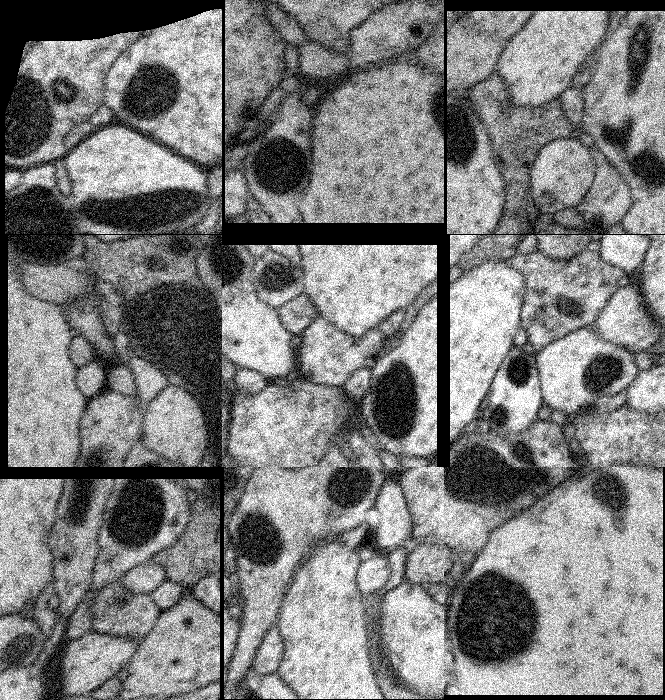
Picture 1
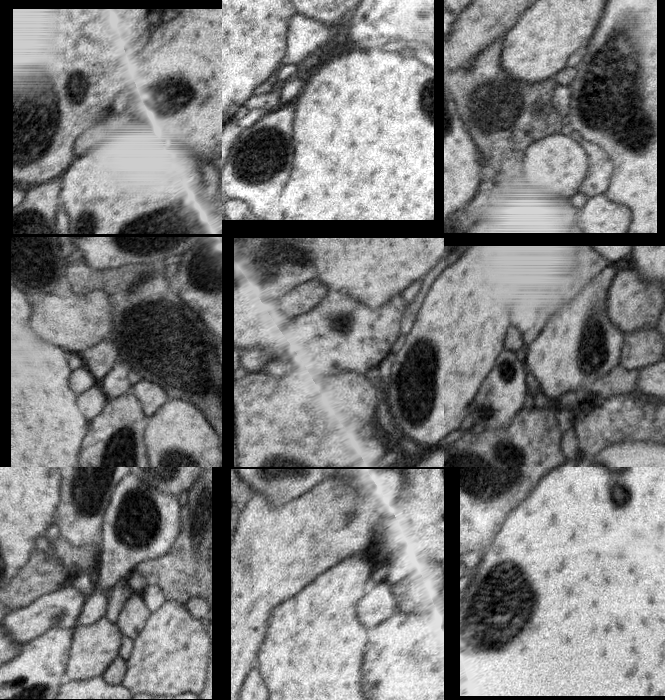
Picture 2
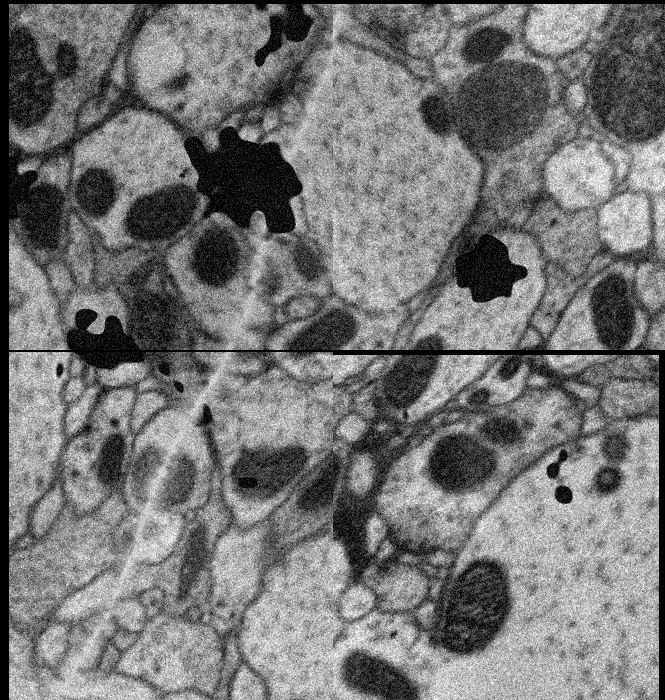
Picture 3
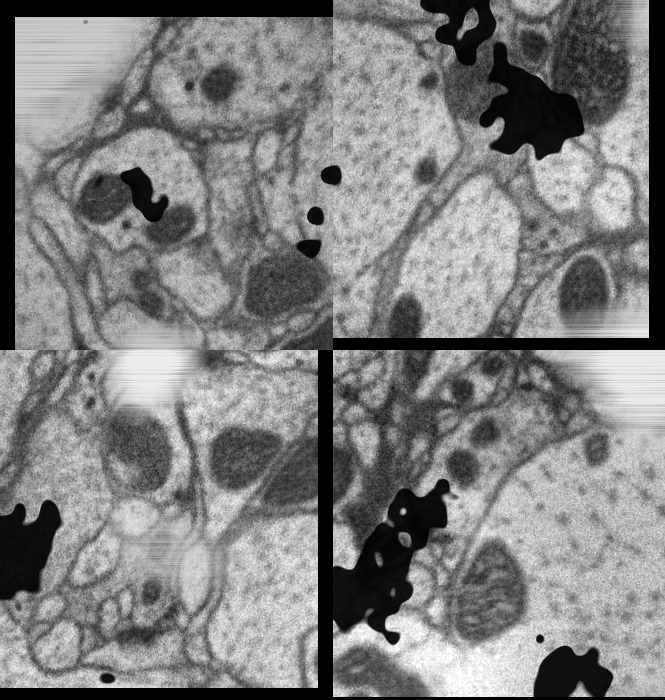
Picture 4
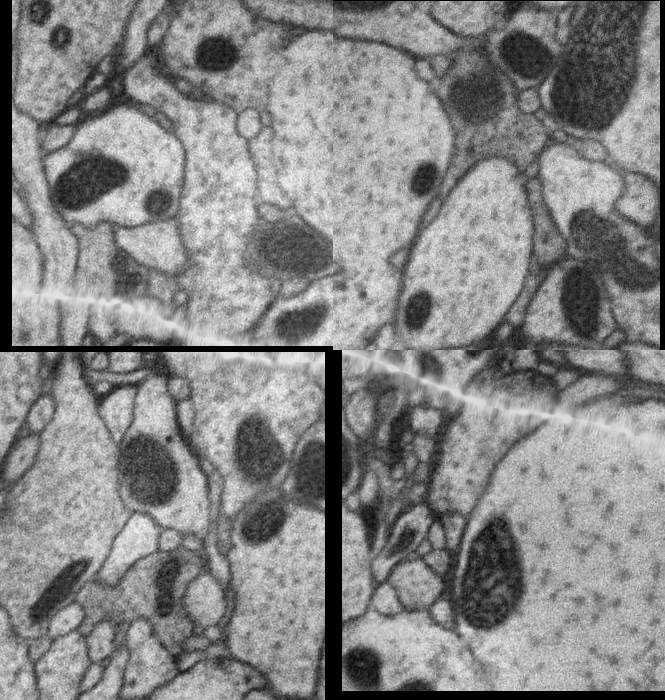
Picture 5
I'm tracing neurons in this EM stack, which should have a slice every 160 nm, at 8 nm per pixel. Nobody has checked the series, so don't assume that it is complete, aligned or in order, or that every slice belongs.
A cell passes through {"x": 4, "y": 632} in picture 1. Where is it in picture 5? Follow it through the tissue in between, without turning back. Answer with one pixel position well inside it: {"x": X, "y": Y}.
{"x": 141, "y": 538}

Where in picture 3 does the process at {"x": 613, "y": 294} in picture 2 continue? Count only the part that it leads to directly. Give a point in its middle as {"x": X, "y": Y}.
{"x": 658, "y": 287}

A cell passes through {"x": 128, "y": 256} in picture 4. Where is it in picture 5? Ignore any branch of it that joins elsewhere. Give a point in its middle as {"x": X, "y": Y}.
{"x": 105, "y": 273}

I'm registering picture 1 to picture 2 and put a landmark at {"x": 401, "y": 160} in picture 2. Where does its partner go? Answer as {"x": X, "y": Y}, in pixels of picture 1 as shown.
{"x": 413, "y": 170}

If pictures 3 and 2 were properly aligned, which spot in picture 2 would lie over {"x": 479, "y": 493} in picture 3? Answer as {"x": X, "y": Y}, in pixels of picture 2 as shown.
{"x": 493, "y": 492}

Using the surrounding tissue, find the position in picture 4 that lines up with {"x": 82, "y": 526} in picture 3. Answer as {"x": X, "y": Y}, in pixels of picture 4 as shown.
{"x": 64, "y": 493}

